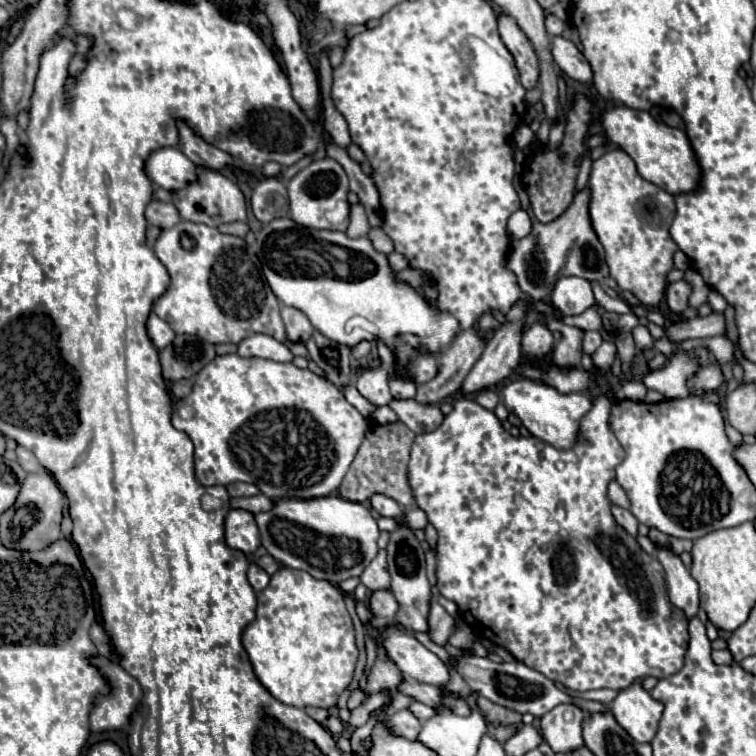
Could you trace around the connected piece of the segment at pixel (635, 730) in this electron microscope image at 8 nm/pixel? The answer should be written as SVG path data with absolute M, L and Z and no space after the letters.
M632 684L620 690L616 700L610 704L618 724L636 740L652 742L656 736L664 704L654 700L640 684Z

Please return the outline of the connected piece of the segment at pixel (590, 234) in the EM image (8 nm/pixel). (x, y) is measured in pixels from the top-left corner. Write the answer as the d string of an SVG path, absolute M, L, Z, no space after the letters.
M584 188L574 194L572 204L562 216L558 216L548 224L542 224L532 216L532 232L512 242L508 266L512 268L512 272L516 272L522 292L526 292L532 300L548 298L554 290L556 280L564 276L578 276L588 282L602 282L604 278L608 278L604 248L592 228L588 204L590 204L590 190Z

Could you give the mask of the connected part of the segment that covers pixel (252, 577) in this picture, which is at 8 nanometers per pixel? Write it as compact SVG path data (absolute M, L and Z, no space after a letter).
M250 564L250 568L248 568L248 580L250 580L250 584L252 584L252 588L256 590L256 592L260 592L260 590L264 590L266 586L268 586L268 580L270 580L270 576L258 566L258 564Z

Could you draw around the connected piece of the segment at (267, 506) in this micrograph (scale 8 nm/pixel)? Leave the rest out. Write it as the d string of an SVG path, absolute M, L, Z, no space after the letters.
M256 494L256 496L250 496L250 498L240 498L240 500L230 500L230 506L232 508L244 508L252 514L258 514L258 512L268 512L274 508L274 500L266 498L264 494Z

